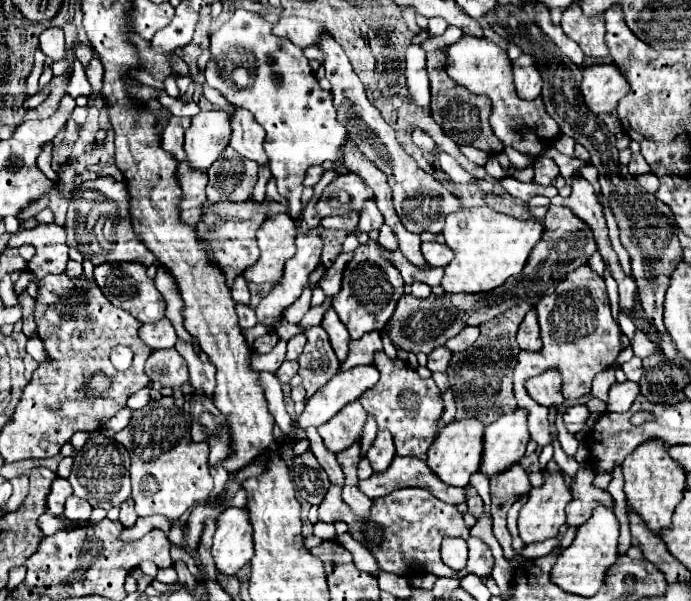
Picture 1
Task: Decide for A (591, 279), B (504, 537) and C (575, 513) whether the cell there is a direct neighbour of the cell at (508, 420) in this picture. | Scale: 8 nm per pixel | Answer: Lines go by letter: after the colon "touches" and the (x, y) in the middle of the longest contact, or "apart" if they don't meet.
A: touches (526, 420)
B: touches (506, 471)
C: apart

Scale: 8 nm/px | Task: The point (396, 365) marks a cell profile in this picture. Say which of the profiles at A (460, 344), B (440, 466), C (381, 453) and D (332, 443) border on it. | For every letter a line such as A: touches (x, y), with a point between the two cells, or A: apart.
A: apart
B: touches (431, 444)
C: touches (392, 439)
D: touches (362, 406)

